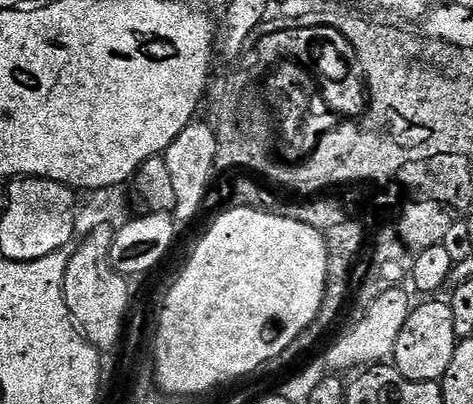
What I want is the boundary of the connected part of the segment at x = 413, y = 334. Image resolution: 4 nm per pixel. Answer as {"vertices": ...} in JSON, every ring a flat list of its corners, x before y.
{"vertices":[[417,302,412,308,410,317,406,317,406,325,402,325,402,333,398,333,394,366,402,373,402,377,410,381,440,383,446,369,450,369,450,361,454,361,457,342,451,306,447,302]]}

